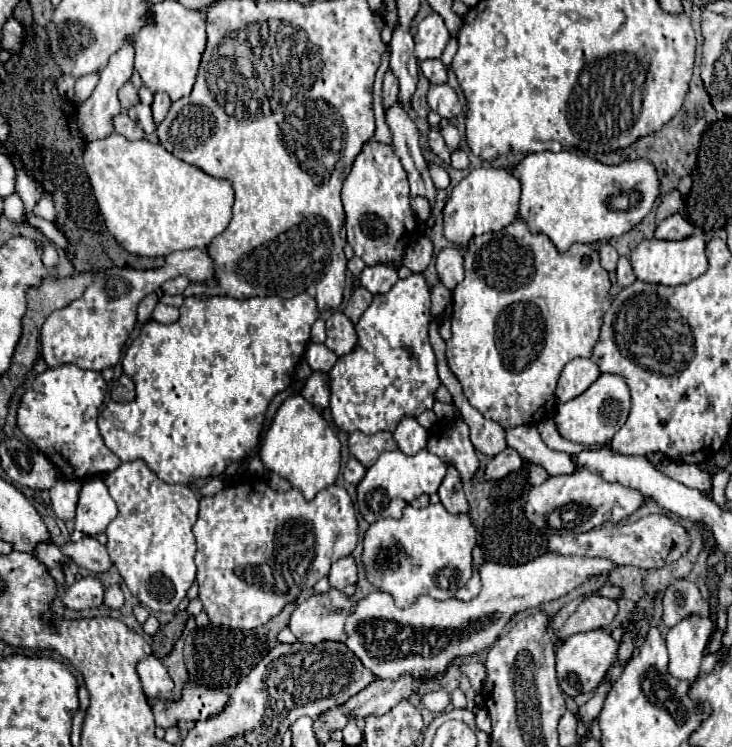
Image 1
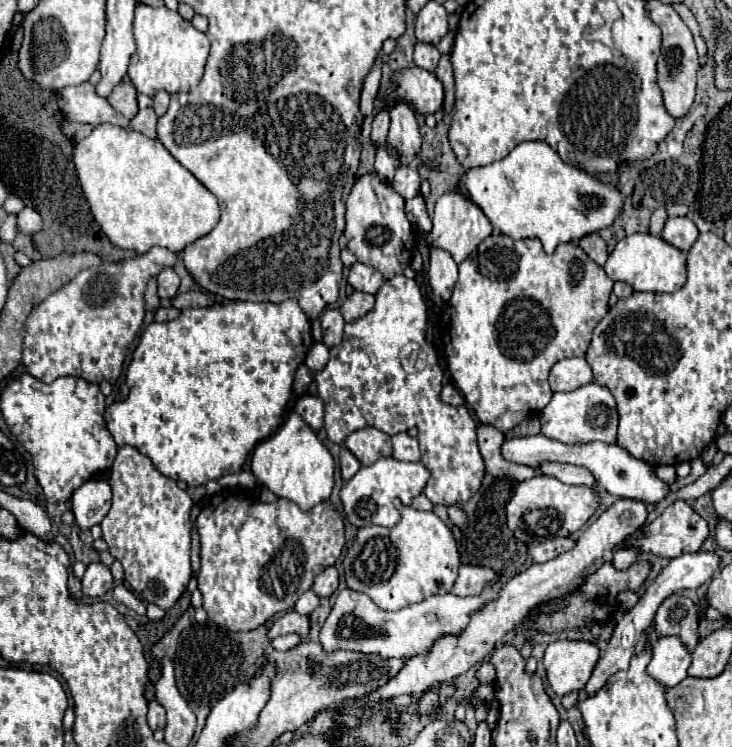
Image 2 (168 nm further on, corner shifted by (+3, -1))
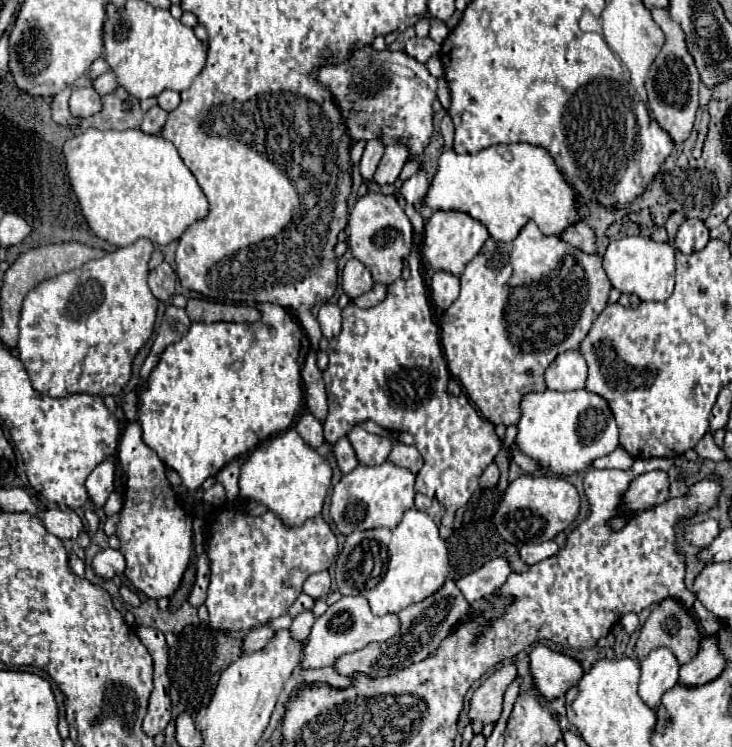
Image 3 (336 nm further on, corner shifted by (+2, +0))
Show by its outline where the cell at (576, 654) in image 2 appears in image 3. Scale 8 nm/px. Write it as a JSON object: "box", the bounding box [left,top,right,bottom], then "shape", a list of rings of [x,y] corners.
{"box":[529,645,583,701],"shape":[[[535,645],[529,653],[529,671],[533,677],[533,687],[547,701],[567,693],[567,689],[583,677],[583,669],[575,659],[555,653],[545,645]]]}

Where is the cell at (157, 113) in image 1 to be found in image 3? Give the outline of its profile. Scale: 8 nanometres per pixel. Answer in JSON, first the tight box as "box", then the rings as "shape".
{"box":[157,91,181,111],"shape":[[[163,91],[163,93],[157,97],[157,101],[159,101],[159,107],[163,107],[165,111],[173,111],[173,109],[179,105],[181,97],[179,97],[179,93],[175,93],[175,91]]]}

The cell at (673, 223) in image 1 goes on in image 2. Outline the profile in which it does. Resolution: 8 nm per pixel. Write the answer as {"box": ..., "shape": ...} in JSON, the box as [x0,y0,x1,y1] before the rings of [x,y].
{"box":[662,216,698,252],"shape":[[[686,216],[668,218],[666,224],[664,224],[664,230],[662,230],[662,238],[664,238],[668,244],[672,244],[672,246],[676,246],[676,248],[680,248],[680,250],[684,250],[684,252],[688,252],[690,246],[692,246],[692,244],[696,242],[696,238],[698,238],[698,228],[696,228],[694,222],[692,222],[690,218],[686,218]]]}

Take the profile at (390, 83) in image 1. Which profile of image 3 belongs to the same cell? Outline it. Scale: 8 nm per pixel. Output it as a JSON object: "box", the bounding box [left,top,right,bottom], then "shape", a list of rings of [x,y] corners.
{"box":[359,141,383,181],"shape":[[[369,141],[365,145],[365,151],[363,151],[363,157],[359,163],[359,171],[365,181],[371,181],[377,165],[379,165],[381,155],[383,155],[383,145],[379,145],[379,141]]]}

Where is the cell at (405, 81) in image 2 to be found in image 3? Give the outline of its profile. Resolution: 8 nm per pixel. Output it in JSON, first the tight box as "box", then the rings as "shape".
{"box":[317,45,437,161],"shape":[[[371,45],[353,49],[341,63],[323,63],[317,69],[317,81],[331,93],[345,121],[351,141],[379,139],[383,145],[405,143],[409,161],[423,155],[433,135],[433,101],[437,97],[437,79],[427,67],[405,51],[375,51]]]}

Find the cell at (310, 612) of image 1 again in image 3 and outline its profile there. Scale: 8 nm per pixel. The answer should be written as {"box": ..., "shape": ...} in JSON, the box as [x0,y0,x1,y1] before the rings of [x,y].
{"box":[243,625,275,653],"shape":[[[265,625],[247,631],[243,637],[243,653],[253,653],[253,651],[263,649],[263,645],[267,645],[267,641],[273,637],[273,633],[275,631],[271,627],[265,627]]]}

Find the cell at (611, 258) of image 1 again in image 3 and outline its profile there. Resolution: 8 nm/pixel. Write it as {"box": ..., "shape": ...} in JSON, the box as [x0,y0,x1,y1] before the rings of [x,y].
{"box":[561,221,597,253],"shape":[[[577,221],[573,225],[569,225],[563,233],[561,239],[567,241],[569,245],[585,251],[585,253],[595,253],[597,251],[597,243],[595,243],[595,233],[591,231],[591,227],[585,221]]]}

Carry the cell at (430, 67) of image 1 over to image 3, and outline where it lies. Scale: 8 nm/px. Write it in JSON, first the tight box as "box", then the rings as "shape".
{"box":[405,37,439,63],"shape":[[[411,37],[405,45],[405,51],[407,55],[411,55],[413,59],[417,59],[419,63],[427,63],[427,59],[431,55],[437,55],[439,53],[439,45],[435,41],[431,41],[429,37],[425,39],[419,39],[419,37]]]}

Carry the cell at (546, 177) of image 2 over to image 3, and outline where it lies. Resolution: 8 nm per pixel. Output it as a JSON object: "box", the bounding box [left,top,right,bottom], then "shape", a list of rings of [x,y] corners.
{"box":[423,111,581,243],"shape":[[[448,111],[440,132],[444,151],[429,191],[423,197],[423,205],[431,211],[463,211],[483,223],[495,241],[503,243],[513,241],[527,221],[535,221],[547,235],[561,235],[567,225],[581,219],[575,209],[575,193],[571,193],[571,185],[567,185],[567,179],[559,173],[555,161],[551,161],[551,155],[543,147],[499,143],[489,145],[479,153],[455,153],[454,125]]]}

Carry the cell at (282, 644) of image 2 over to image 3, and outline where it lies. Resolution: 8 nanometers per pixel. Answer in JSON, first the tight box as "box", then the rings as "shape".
{"box":[291,611,315,641],"shape":[[[303,611],[299,617],[293,619],[293,625],[291,625],[291,635],[299,641],[305,641],[309,637],[309,631],[311,631],[311,625],[315,621],[315,615],[313,611]]]}

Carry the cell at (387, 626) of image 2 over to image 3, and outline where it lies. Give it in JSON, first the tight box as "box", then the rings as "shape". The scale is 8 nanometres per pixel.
{"box":[301,597,399,669],"shape":[[[341,597],[337,603],[329,605],[327,611],[317,617],[309,637],[307,637],[307,647],[305,647],[305,657],[301,665],[305,669],[319,669],[319,667],[331,667],[335,661],[351,651],[357,651],[365,647],[371,641],[387,641],[395,637],[399,631],[399,617],[397,615],[371,615],[371,609],[367,605],[365,597]]]}

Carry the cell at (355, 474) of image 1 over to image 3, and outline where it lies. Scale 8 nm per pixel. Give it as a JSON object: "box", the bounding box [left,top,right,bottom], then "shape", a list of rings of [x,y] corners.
{"box":[335,437,359,473],"shape":[[[341,437],[335,443],[335,459],[337,459],[337,465],[339,465],[339,469],[343,473],[351,473],[359,465],[359,461],[355,457],[355,451],[353,451],[353,447],[351,447],[347,437]]]}

